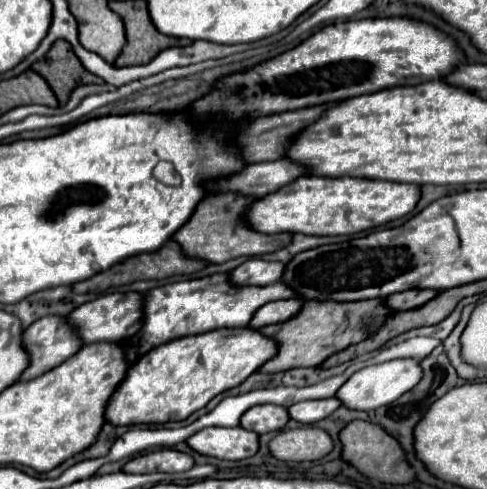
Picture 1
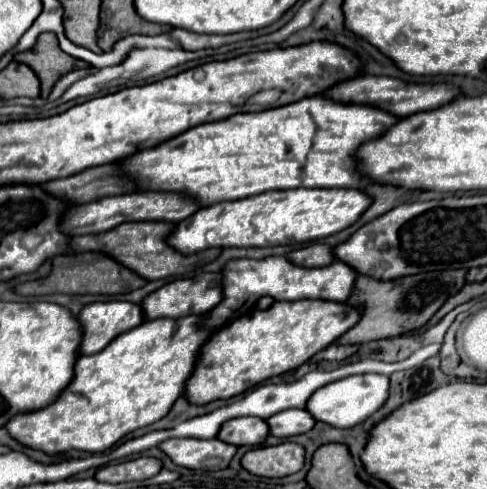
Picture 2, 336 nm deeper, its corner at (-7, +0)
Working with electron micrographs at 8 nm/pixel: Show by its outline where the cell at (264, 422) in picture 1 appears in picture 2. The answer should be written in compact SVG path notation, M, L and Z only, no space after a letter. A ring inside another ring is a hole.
M254 416L228 420L224 422L218 434L222 442L228 442L234 446L258 446L258 444L264 444L266 436L268 436L266 420L254 418Z

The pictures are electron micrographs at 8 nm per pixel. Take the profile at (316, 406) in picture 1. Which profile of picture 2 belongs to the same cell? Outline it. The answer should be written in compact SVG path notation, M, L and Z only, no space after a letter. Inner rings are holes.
M298 408L278 412L270 418L266 418L266 422L268 422L270 434L278 436L278 438L290 438L290 436L306 434L316 424L306 410L298 410Z

